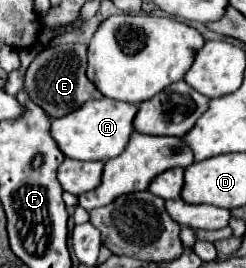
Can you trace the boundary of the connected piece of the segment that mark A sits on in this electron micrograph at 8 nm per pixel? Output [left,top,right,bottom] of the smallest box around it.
[52,98,136,160]

